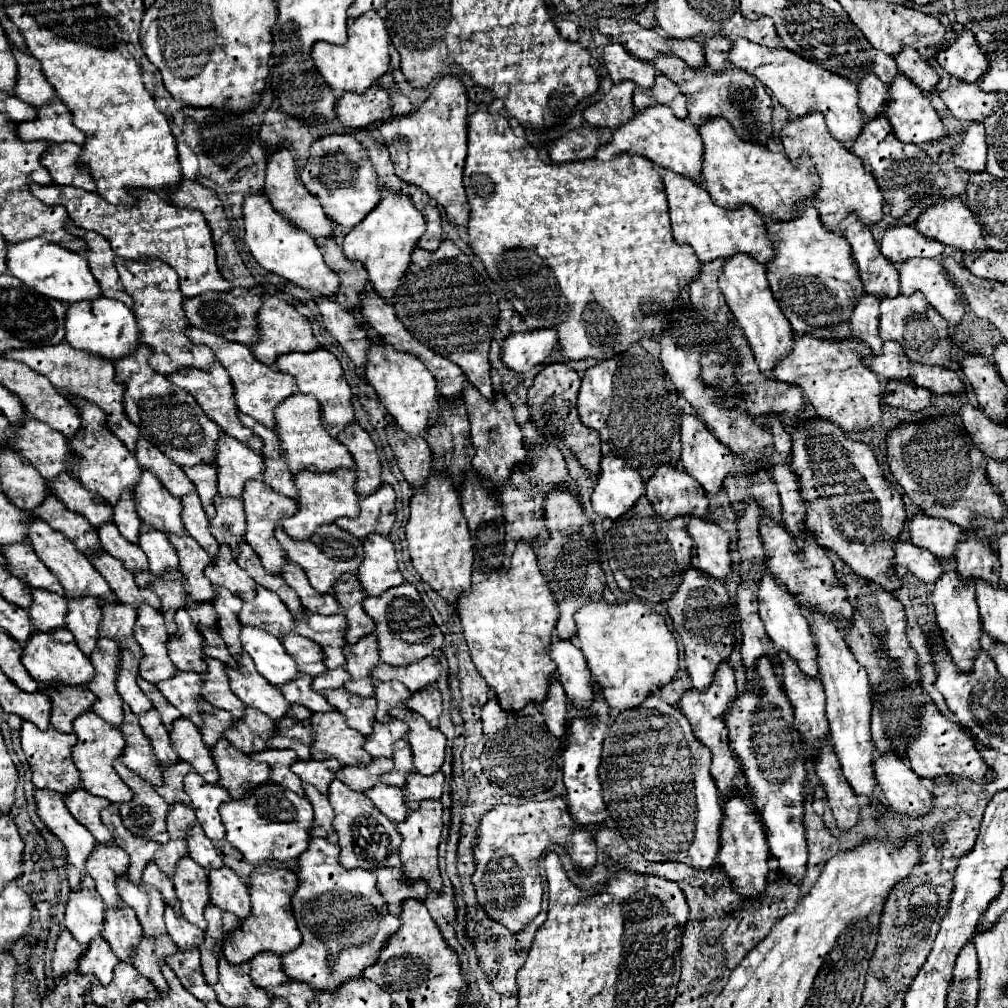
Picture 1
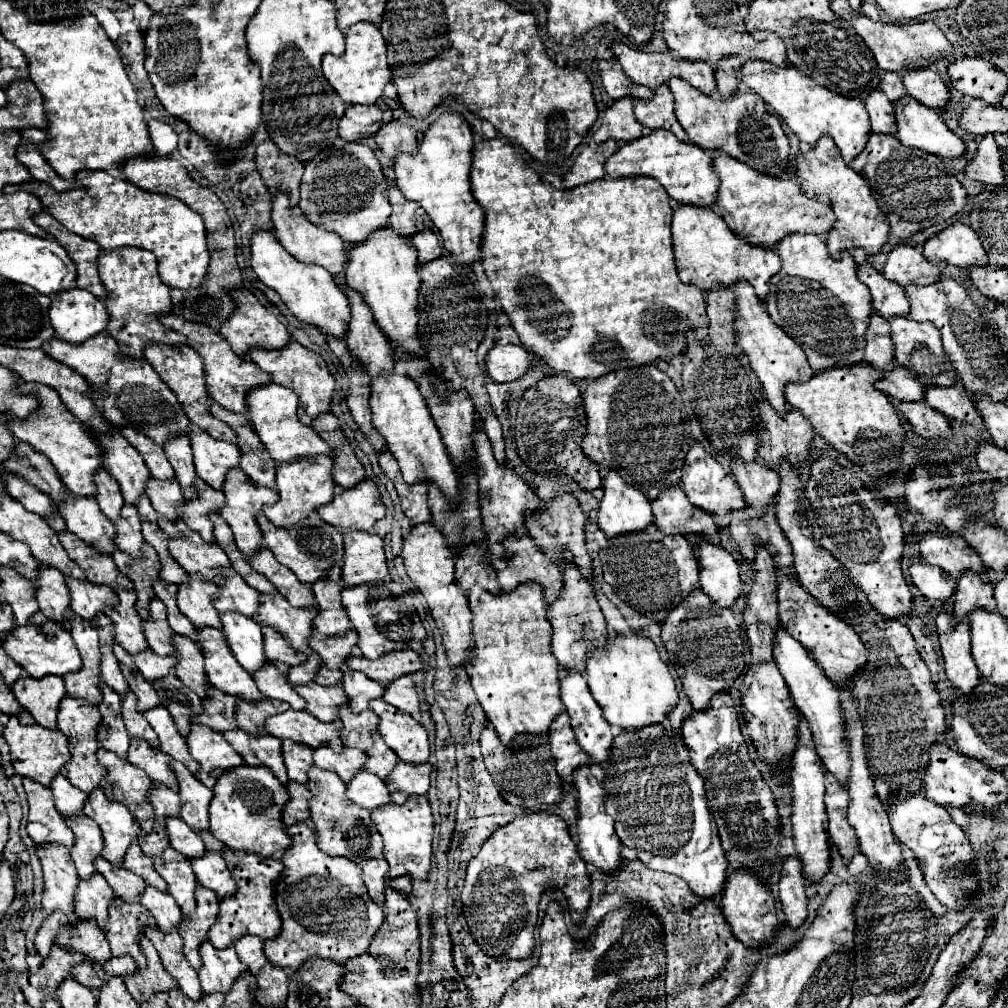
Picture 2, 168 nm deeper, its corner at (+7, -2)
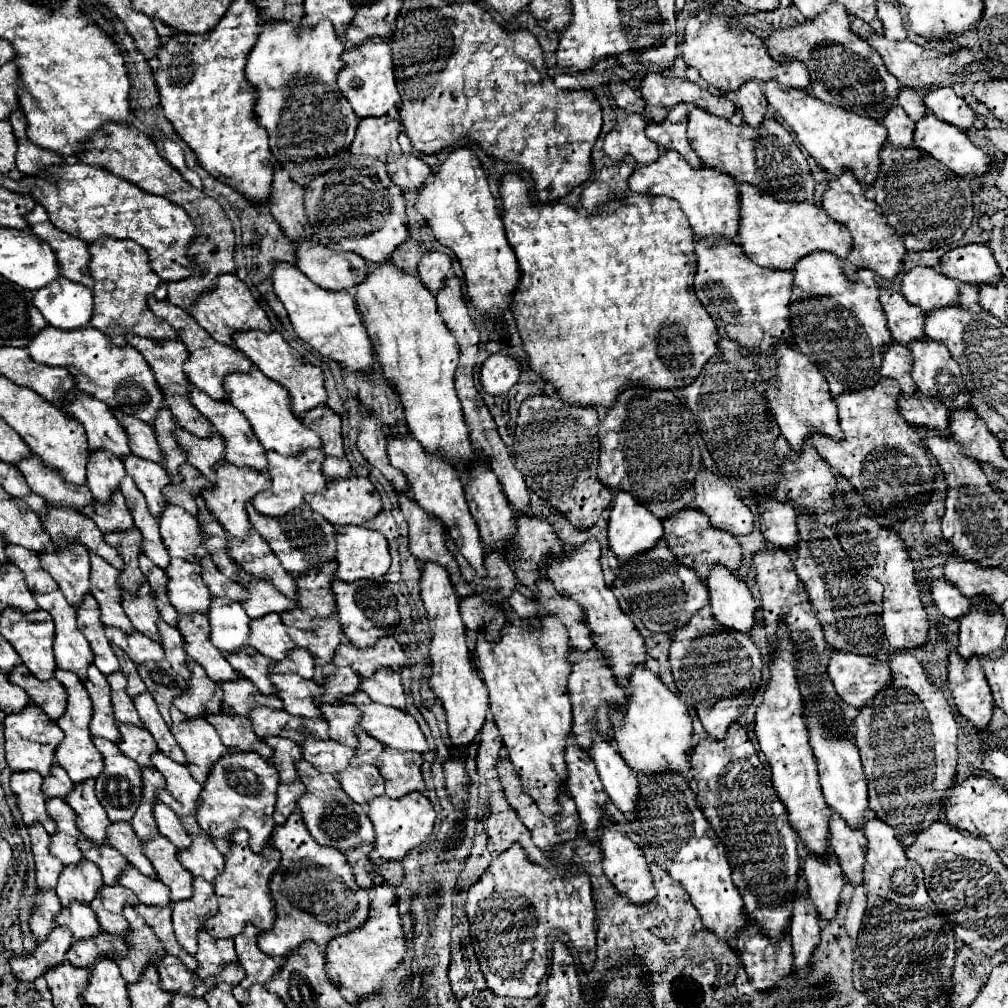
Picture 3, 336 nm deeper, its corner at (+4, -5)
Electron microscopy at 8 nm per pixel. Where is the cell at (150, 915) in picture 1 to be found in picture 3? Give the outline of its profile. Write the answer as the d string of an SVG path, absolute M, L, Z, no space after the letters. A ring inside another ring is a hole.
M79 839L79 849L83 851L83 857L99 867L105 885L115 885L119 873L127 867L127 859L123 859L123 855L119 855L119 851L115 851L111 845L95 847L91 839Z

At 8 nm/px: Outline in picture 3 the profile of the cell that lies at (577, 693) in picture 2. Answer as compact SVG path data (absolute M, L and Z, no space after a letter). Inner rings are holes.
M593 735L595 743L589 751L593 757L603 787L611 799L611 803L629 819L635 819L639 807L639 781L637 775L627 767L627 763L619 757L613 743L601 739L601 735Z

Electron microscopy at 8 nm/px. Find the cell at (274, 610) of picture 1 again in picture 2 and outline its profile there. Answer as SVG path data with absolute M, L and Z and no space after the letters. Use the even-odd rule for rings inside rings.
M226 570L224 576L228 582L224 588L220 588L214 608L218 612L240 612L244 616L254 616L260 608L260 592L244 584L244 580L234 570Z

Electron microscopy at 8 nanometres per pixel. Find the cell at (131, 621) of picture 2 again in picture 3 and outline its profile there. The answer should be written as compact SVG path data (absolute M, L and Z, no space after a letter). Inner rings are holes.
M91 555L91 593L99 603L101 621L109 627L131 631L133 625L123 611L117 577L119 571L115 567L111 567L105 559L99 559L99 555Z

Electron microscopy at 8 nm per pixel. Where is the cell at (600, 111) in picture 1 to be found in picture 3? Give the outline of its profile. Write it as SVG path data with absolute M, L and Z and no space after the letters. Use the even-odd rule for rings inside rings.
M639 113L627 115L627 119L605 137L605 145L603 145L605 153L613 161L619 161L623 159L623 155L631 153L639 165L653 163L655 159L659 159L659 147L647 139L645 127L647 121L643 115Z

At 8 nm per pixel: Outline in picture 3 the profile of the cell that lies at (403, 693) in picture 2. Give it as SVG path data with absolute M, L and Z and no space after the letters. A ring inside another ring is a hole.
M379 667L379 671L375 671L371 679L361 677L359 689L363 689L375 703L405 709L405 693L401 685L401 675L399 671L393 671L391 667Z

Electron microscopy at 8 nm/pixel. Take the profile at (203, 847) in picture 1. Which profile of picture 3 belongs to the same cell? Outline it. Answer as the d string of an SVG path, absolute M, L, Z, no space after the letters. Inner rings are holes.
M157 801L153 805L153 815L155 815L157 829L161 831L161 835L165 835L177 849L187 849L191 845L191 837L183 829L183 825L179 823L179 819L177 819L173 809L169 809L167 805Z

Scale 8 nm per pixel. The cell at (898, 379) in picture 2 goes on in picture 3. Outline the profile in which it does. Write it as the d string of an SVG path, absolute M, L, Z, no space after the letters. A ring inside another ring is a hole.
M915 395L915 397L901 397L899 399L899 413L903 419L915 427L925 427L925 429L935 429L941 431L941 435L949 437L947 423L951 411L939 401L931 399L925 395Z

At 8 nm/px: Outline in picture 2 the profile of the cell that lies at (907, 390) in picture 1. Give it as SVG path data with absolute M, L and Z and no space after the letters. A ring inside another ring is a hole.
M920 400L920 402L898 402L898 412L910 422L912 430L924 438L950 436L952 434L946 416L936 412L934 408L926 406L924 400Z

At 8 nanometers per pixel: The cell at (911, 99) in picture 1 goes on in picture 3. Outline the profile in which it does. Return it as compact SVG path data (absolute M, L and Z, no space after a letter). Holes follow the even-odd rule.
M927 113L915 127L915 147L929 153L933 159L941 161L943 165L947 165L955 175L971 175L971 177L981 177L989 171L991 165L991 157L987 153L983 153L979 147L975 147L969 137L965 135L965 131L959 131L955 125L949 125L941 119L937 119L935 115Z

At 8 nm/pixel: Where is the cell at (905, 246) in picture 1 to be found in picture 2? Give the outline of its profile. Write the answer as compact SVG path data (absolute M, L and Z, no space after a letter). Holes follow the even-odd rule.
M898 244L884 264L884 276L888 280L898 282L900 286L906 286L912 280L918 280L920 284L932 284L938 280L946 264L932 264L922 256L920 246L910 244Z

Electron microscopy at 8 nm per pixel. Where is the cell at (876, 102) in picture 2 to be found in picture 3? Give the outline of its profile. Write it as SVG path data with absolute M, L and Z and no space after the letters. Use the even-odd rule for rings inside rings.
M895 105L887 117L883 119L883 125L889 131L889 143L893 147L903 147L909 149L913 147L913 131L915 131L915 123L907 117L907 113L903 111L903 107Z

